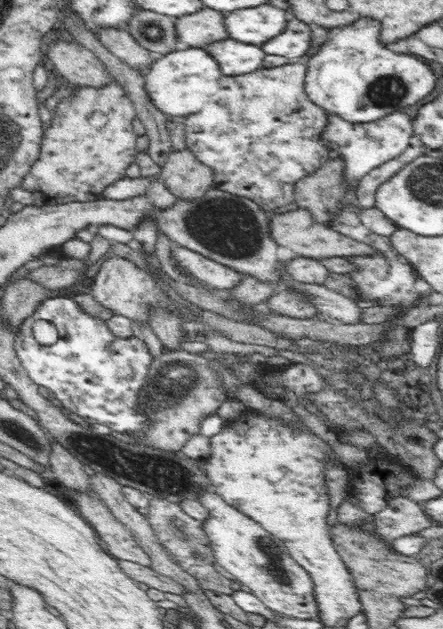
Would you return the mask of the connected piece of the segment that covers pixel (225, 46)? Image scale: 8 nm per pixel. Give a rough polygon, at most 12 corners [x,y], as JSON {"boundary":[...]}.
{"boundary":[[234,39],[206,47],[224,75],[264,67],[267,54]]}

